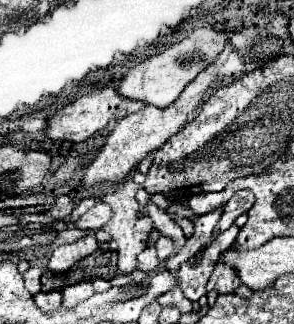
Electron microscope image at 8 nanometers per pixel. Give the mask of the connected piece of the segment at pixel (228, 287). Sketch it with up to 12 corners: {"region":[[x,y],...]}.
{"region":[[217,261],[207,283],[207,293],[235,293],[239,273]]}

